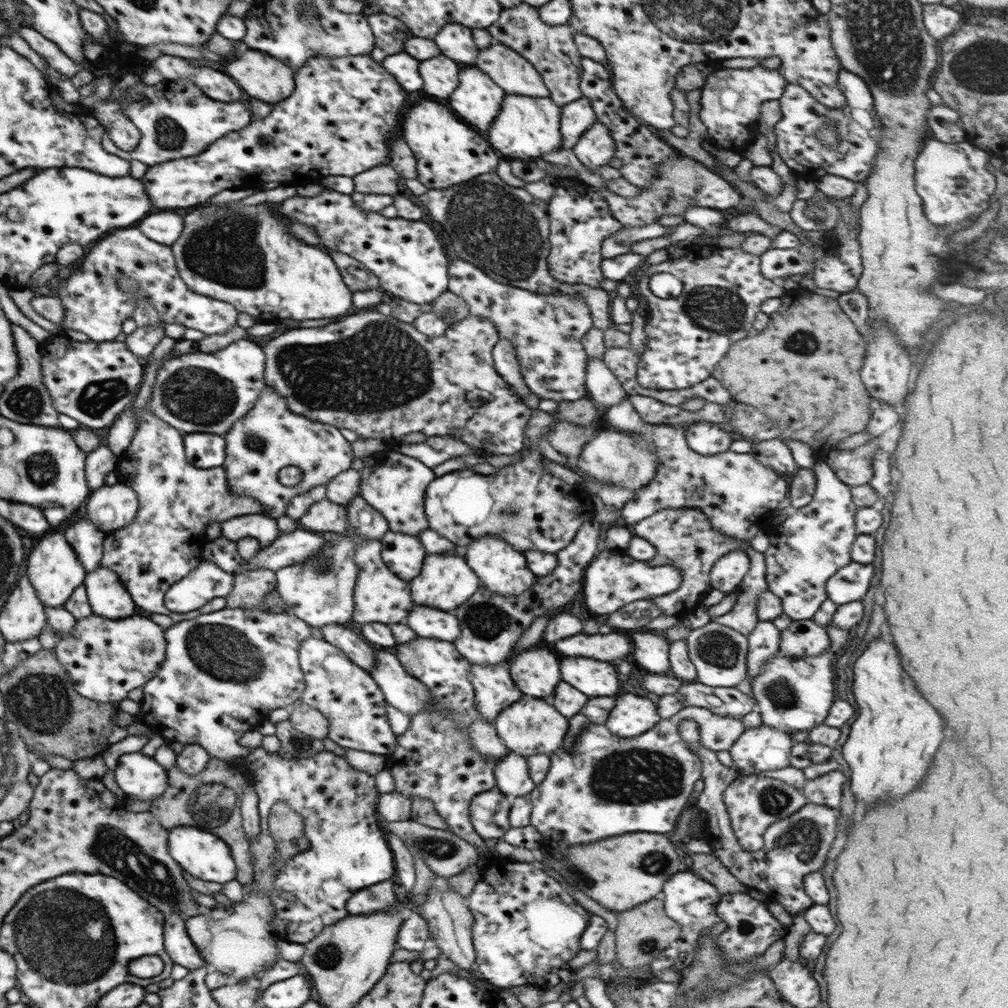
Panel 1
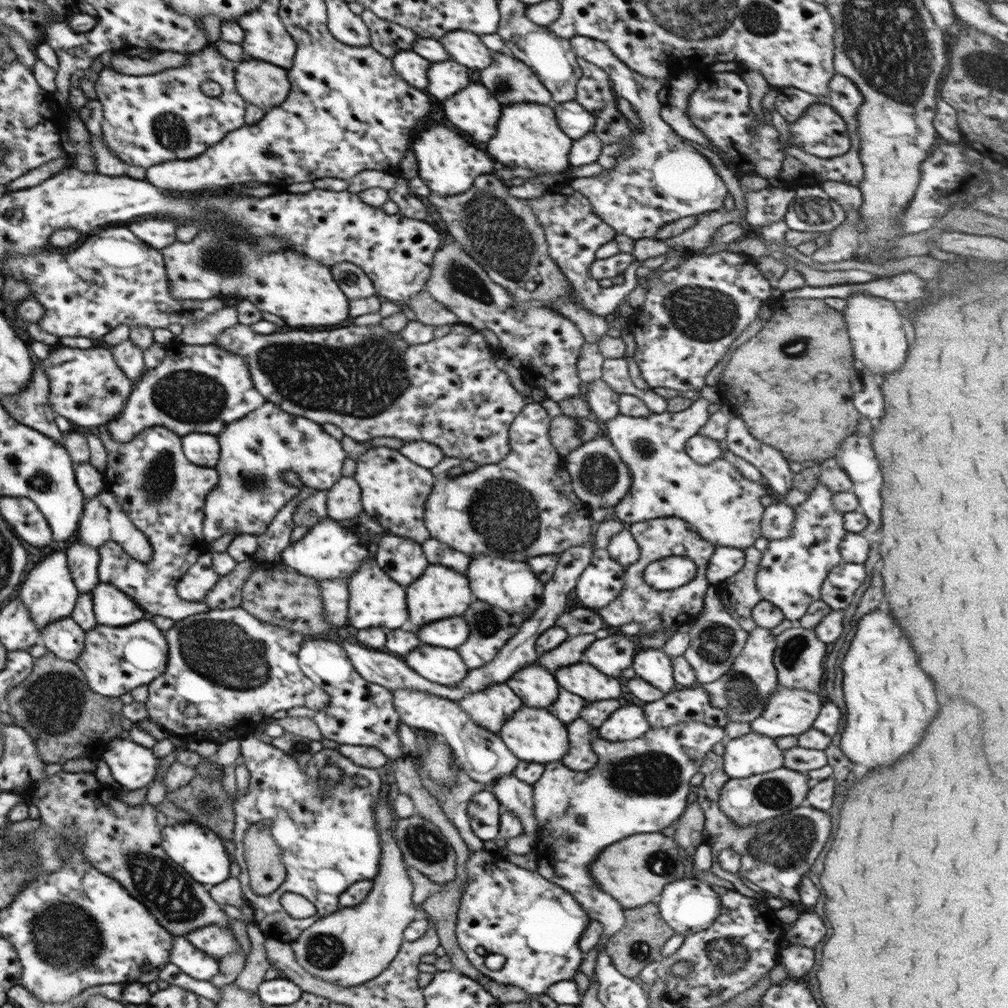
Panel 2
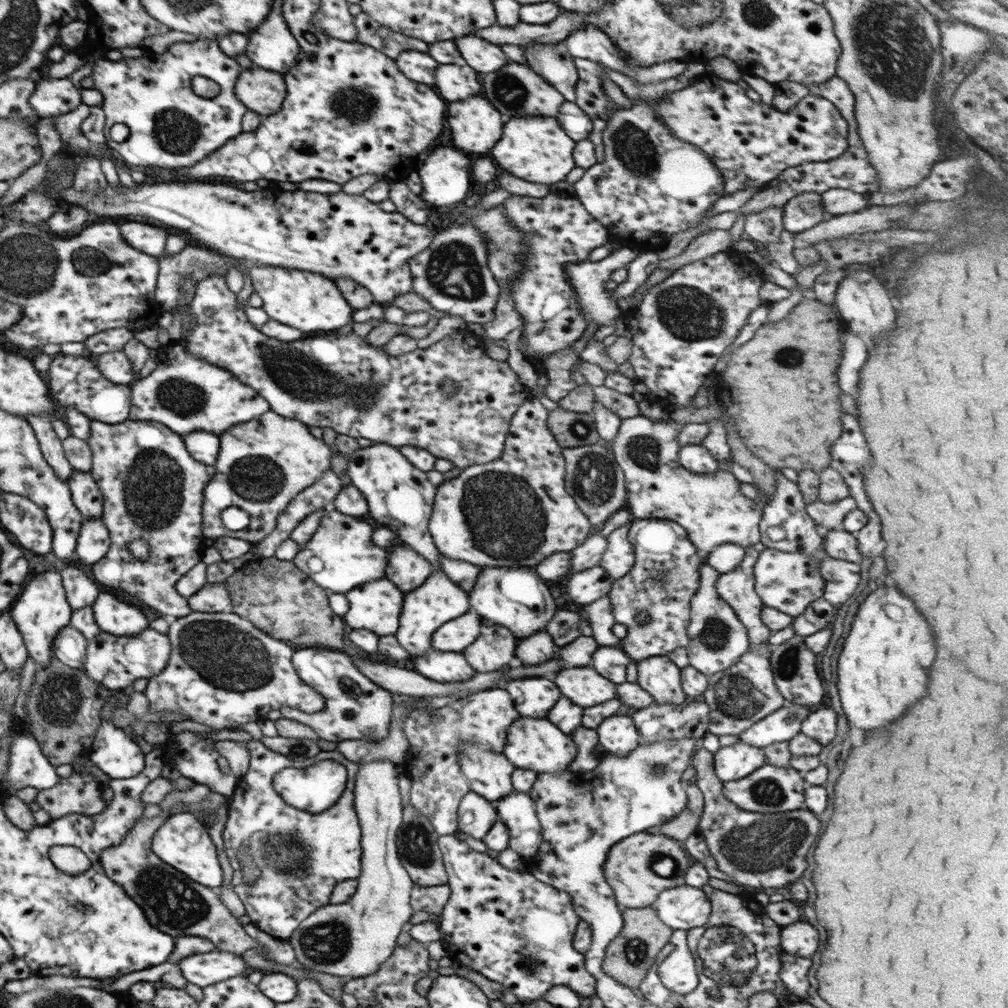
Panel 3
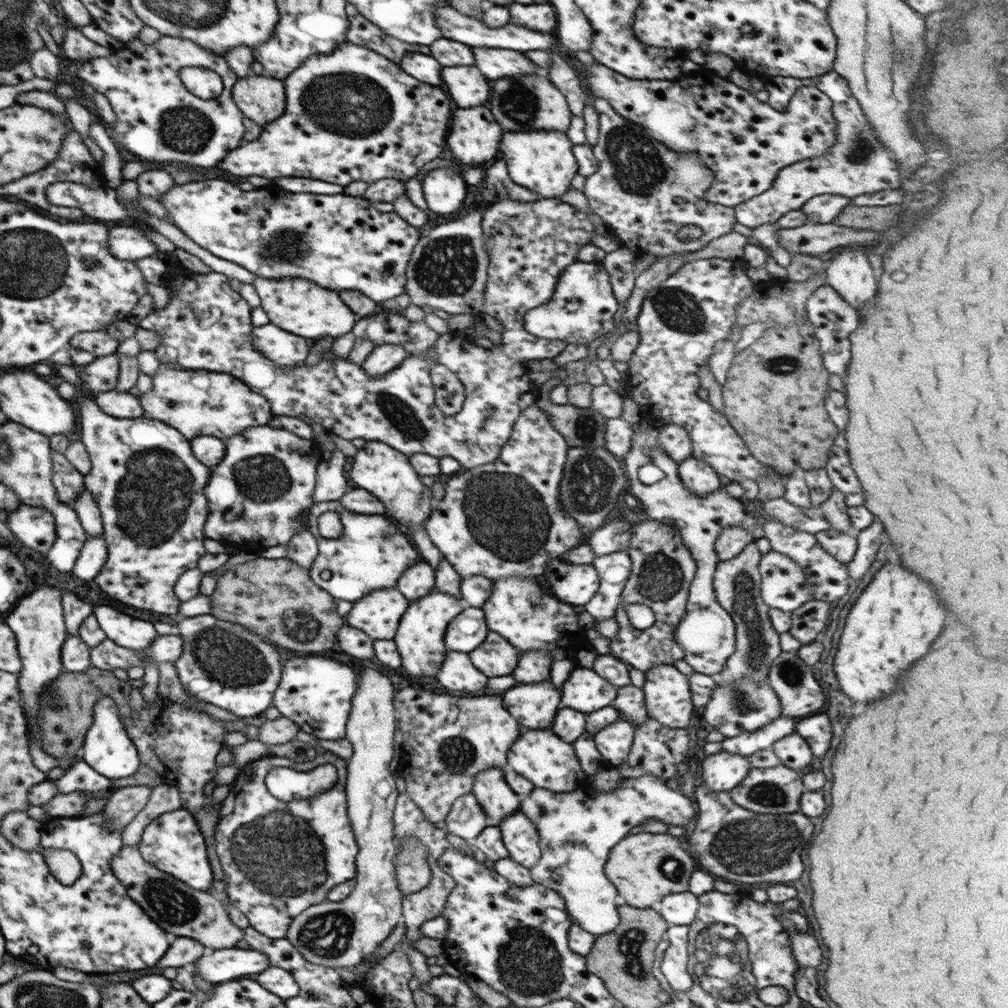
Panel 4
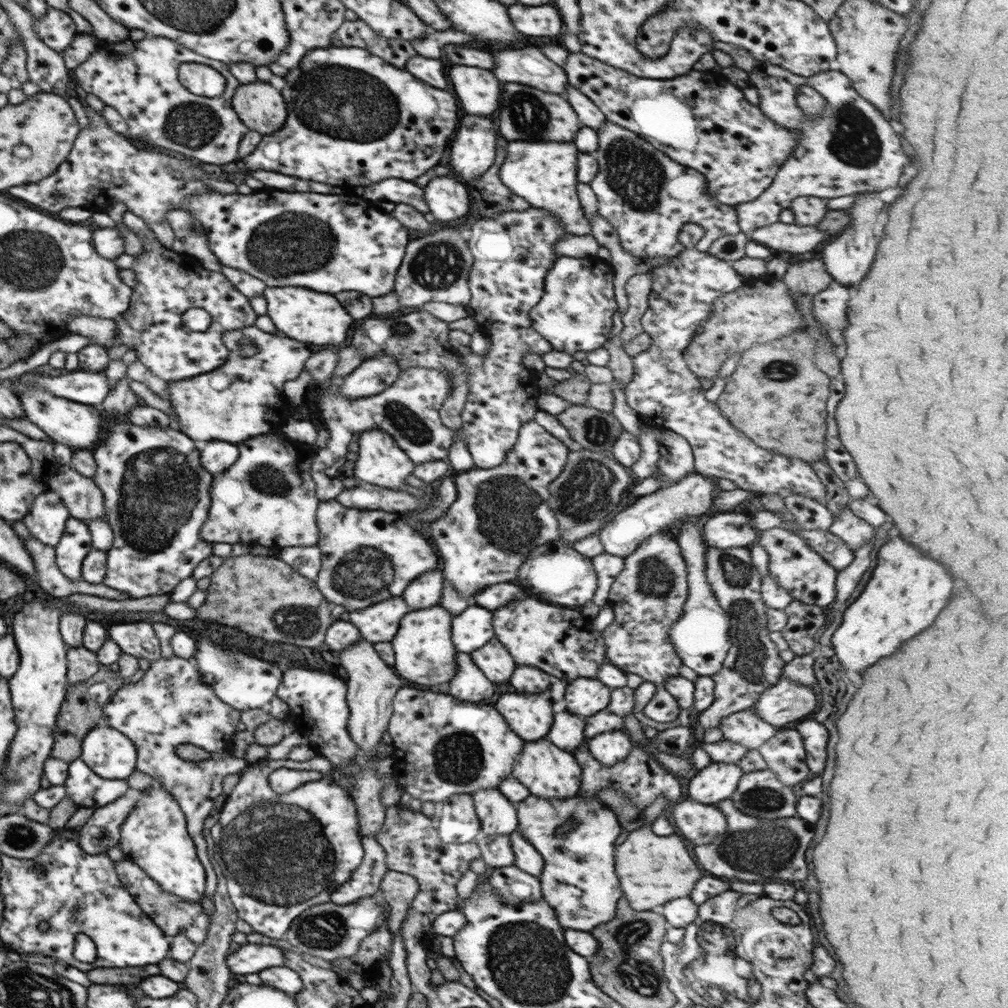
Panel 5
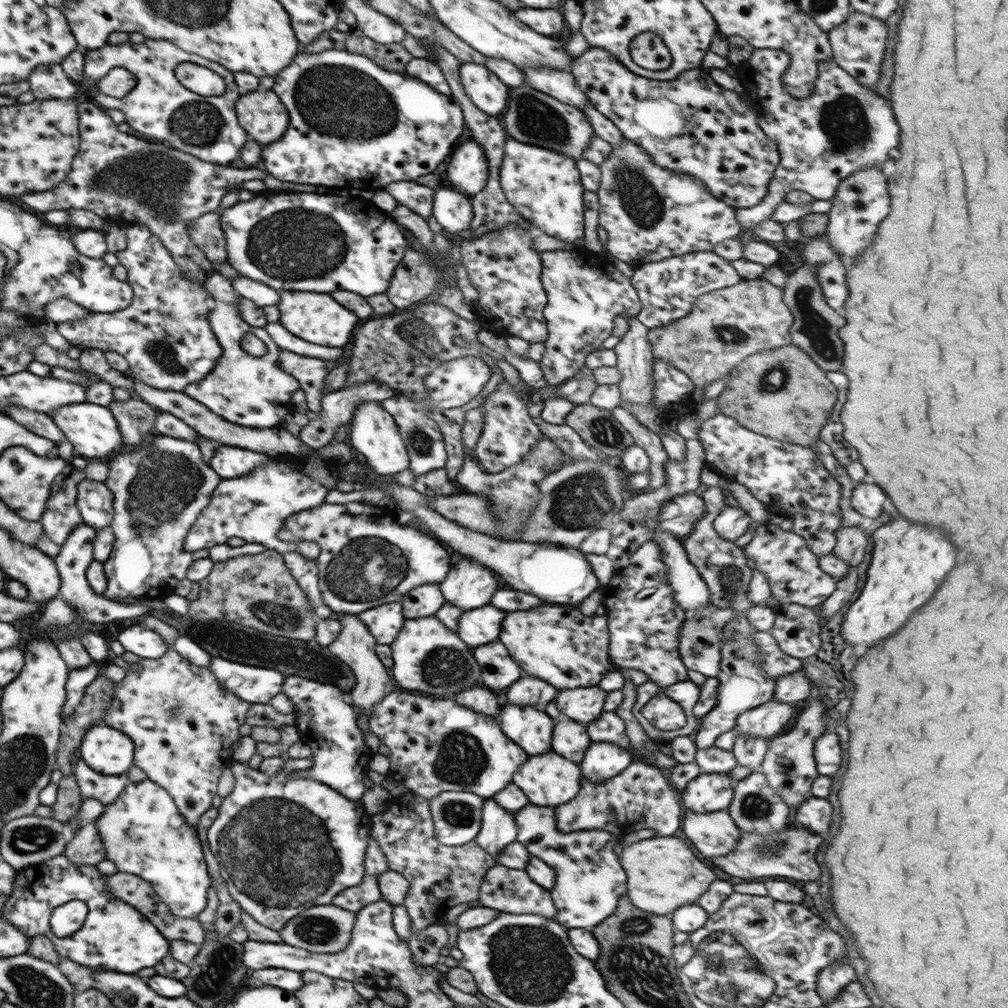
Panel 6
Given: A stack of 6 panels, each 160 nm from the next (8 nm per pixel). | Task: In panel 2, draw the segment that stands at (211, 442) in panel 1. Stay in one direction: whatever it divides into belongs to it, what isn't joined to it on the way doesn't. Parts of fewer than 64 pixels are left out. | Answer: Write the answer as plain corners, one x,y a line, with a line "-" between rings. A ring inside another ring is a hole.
189,433
180,437
182,453
193,464
213,470
218,459
218,440
216,435

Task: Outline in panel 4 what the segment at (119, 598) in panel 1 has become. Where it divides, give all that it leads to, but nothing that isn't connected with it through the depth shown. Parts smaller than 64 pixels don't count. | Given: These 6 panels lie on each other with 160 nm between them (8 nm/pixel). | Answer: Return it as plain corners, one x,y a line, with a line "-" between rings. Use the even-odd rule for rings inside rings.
98,605
92,609
99,629
117,646
140,652
156,637
153,622
127,616
109,605

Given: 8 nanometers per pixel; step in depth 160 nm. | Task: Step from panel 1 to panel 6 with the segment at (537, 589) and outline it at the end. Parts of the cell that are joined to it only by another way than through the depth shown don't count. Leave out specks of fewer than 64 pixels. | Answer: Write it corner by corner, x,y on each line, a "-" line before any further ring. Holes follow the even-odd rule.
497,640
477,646
473,658
481,666
480,683
493,692
507,688
524,674

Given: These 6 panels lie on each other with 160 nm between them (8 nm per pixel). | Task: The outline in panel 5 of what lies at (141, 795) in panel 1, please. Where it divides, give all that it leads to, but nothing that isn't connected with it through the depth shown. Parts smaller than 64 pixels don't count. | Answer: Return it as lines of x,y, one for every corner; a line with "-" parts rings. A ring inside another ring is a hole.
99,723
83,737
79,758
105,780
126,779
134,770
136,750
121,732

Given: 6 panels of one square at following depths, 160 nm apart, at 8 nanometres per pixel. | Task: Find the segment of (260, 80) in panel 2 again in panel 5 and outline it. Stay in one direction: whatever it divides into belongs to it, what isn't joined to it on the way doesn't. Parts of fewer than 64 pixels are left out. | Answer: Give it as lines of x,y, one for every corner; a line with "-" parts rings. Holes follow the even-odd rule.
256,81
238,85
230,104
247,130
262,136
277,131
287,115
280,91
272,88
269,83

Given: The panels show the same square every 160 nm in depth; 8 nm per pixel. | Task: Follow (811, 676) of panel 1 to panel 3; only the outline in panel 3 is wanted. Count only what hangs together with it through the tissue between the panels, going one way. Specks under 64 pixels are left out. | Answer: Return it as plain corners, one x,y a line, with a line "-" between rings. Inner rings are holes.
785,703
779,710
752,724
737,735
739,741
757,748
786,742
800,732
801,721
813,710
809,706

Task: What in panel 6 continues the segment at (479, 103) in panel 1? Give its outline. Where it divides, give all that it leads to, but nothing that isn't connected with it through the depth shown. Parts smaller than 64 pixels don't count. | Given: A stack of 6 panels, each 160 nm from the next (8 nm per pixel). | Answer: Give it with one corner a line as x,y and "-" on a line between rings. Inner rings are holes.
464,133
463,138
452,150
446,168
449,187
466,197
477,194
487,180
487,161
479,145
471,134

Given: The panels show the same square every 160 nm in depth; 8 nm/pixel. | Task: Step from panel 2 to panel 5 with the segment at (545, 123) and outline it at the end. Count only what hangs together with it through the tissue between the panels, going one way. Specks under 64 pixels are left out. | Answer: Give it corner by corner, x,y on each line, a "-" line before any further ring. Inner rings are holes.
509,142
505,158
498,170
500,181
532,208
543,209
559,223
569,235
589,235
590,223
584,218
576,193
576,156
572,143

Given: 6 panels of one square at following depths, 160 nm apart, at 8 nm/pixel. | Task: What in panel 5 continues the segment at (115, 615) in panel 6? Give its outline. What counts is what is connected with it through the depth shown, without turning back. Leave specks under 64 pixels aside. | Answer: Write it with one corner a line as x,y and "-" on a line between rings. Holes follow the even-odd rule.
69,516
61,538
54,547
54,562
61,575
69,581
81,581
81,562
91,550
87,525

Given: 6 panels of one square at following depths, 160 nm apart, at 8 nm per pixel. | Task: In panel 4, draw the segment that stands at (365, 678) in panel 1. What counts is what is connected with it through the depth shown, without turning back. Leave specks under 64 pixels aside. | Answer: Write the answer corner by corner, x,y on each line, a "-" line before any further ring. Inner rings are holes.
329,653
291,656
282,662
279,686
273,692
272,703
280,716
294,721
298,730
312,734
316,739
337,740
344,738
344,728
355,690
357,675
350,662
339,662

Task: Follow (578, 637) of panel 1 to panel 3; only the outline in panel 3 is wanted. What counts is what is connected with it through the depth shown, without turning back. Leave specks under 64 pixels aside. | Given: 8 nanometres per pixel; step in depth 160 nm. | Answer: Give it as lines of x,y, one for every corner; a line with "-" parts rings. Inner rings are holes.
618,645
598,646
592,654
591,667
616,686
625,682
625,671
631,659

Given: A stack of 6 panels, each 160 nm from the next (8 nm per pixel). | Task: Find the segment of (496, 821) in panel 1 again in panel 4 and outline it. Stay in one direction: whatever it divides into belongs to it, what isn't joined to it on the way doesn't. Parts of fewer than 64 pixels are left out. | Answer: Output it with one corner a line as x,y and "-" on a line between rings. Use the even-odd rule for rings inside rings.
474,794
456,798
444,818
446,834
471,842
486,828
486,816

